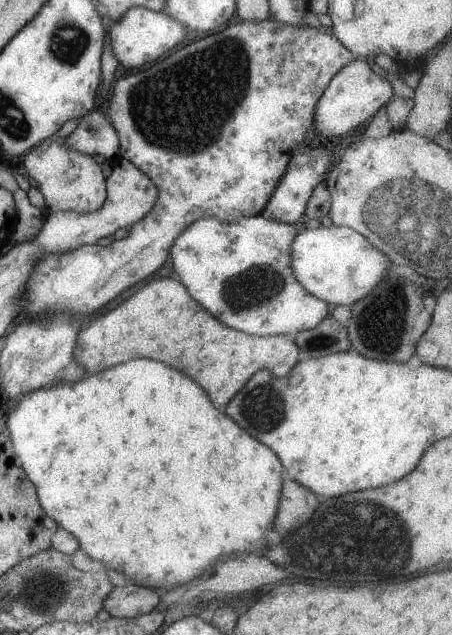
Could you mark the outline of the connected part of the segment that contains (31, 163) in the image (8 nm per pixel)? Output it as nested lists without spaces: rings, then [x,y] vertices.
[[[53,135],[38,141],[24,153],[25,171],[28,177],[34,179],[37,189],[44,197],[42,211],[46,215],[56,211],[94,212],[105,201],[106,178],[103,177],[99,164],[91,159],[91,155],[70,150],[64,139]]]

